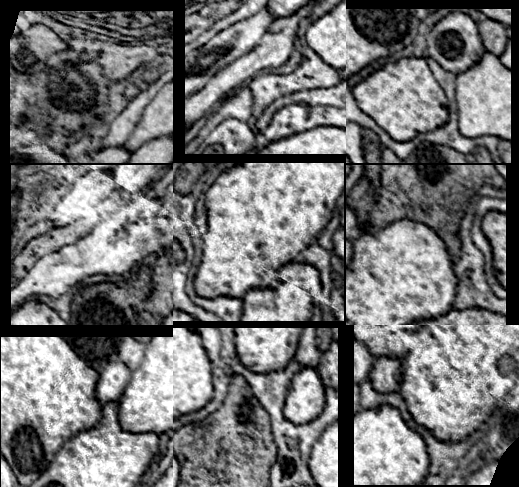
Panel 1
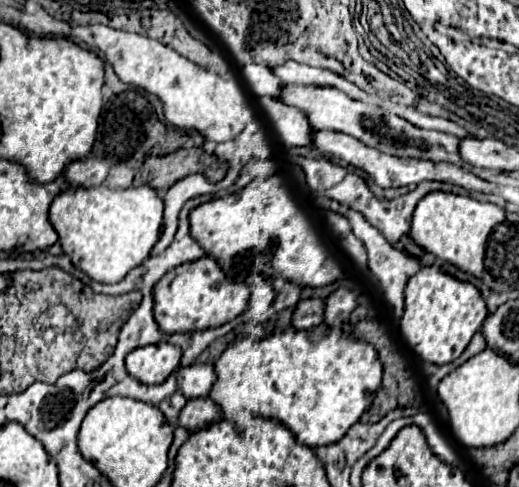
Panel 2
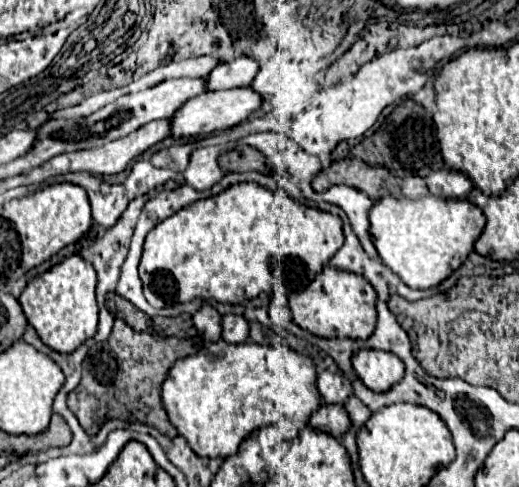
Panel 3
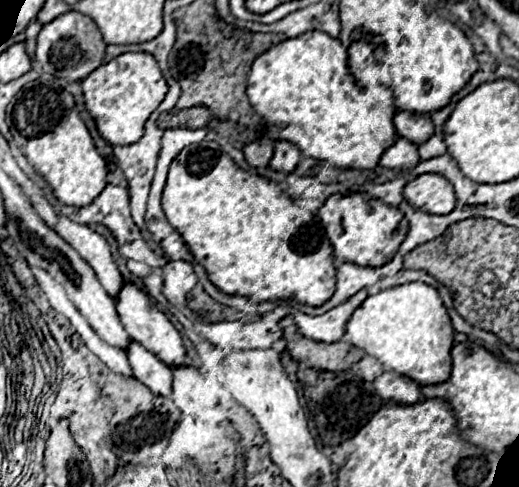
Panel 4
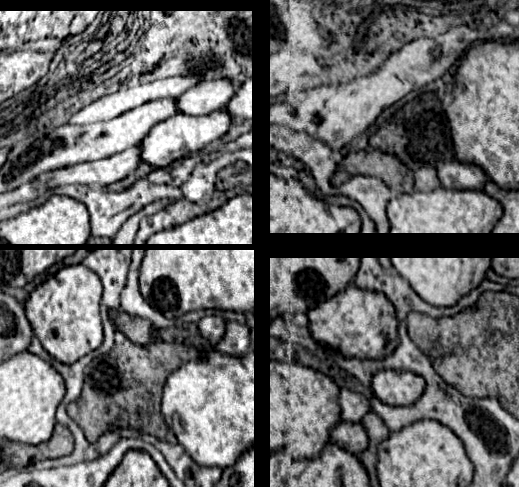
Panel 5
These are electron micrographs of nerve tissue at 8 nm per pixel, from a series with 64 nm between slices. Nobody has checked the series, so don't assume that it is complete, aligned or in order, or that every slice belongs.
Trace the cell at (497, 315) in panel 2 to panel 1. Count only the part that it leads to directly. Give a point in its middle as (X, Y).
(455, 42)

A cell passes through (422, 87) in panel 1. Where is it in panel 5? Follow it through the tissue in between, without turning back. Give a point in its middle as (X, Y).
(63, 312)

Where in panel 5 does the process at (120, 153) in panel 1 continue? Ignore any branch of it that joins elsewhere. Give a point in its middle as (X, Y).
(207, 97)

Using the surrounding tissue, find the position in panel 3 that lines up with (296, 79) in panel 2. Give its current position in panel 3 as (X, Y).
(204, 67)

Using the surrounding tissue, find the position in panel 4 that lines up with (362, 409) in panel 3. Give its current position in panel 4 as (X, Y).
(431, 150)

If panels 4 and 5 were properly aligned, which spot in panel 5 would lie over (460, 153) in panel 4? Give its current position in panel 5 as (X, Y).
(398, 435)

